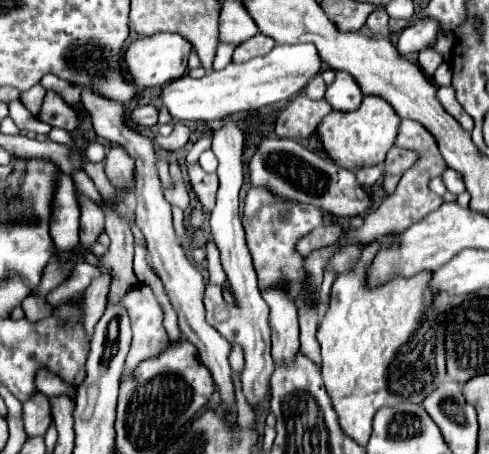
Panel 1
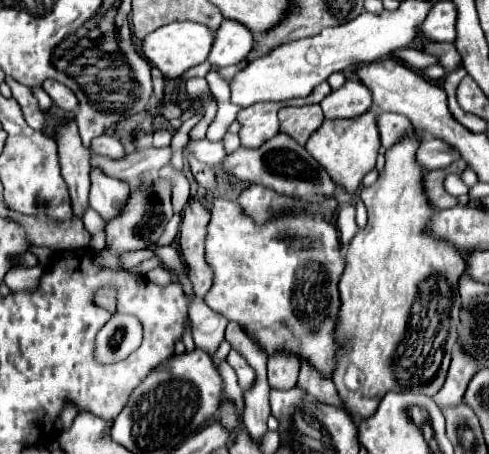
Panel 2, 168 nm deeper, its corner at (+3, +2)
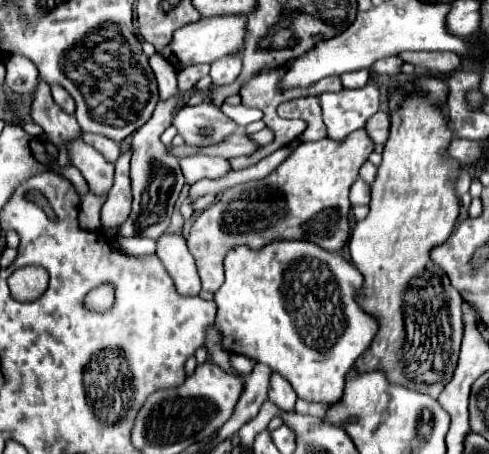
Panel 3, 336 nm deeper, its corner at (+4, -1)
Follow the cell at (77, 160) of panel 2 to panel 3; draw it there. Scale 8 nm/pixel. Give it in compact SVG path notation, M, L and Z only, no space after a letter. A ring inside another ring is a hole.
M38 77L38 85L32 93L32 105L30 105L30 115L34 123L42 127L42 131L52 139L52 143L60 149L60 165L68 165L68 151L66 143L70 137L76 137L80 133L80 127L76 123L74 115L64 113L56 101L52 99L50 85Z

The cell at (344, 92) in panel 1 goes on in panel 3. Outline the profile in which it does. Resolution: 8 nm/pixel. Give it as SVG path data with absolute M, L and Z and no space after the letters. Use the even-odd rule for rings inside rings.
M372 83L362 89L342 89L338 93L318 95L328 137L342 141L352 131L362 129L368 117L378 111L378 99L378 87Z

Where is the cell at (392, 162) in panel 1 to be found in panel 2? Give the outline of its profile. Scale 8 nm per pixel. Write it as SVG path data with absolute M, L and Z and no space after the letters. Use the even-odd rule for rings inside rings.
M427 136L419 144L415 158L419 166L425 166L427 170L435 170L449 166L453 160L459 160L459 154L453 148L449 148L445 142Z

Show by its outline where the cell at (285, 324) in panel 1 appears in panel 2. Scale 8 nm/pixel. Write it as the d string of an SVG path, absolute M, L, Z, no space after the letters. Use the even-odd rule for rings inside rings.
M289 350L273 352L273 356L269 356L267 362L267 376L271 388L279 388L279 390L291 388L293 384L297 384L299 356Z

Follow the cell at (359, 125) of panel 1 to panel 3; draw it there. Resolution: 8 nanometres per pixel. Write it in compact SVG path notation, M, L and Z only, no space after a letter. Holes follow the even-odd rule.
M364 129L350 133L344 141L328 141L326 137L314 143L300 143L268 177L224 191L224 199L218 199L200 213L186 239L198 265L202 289L212 293L220 289L224 283L222 261L232 245L260 249L286 239L310 241L326 251L340 251L350 237L348 191L372 151L374 145Z

